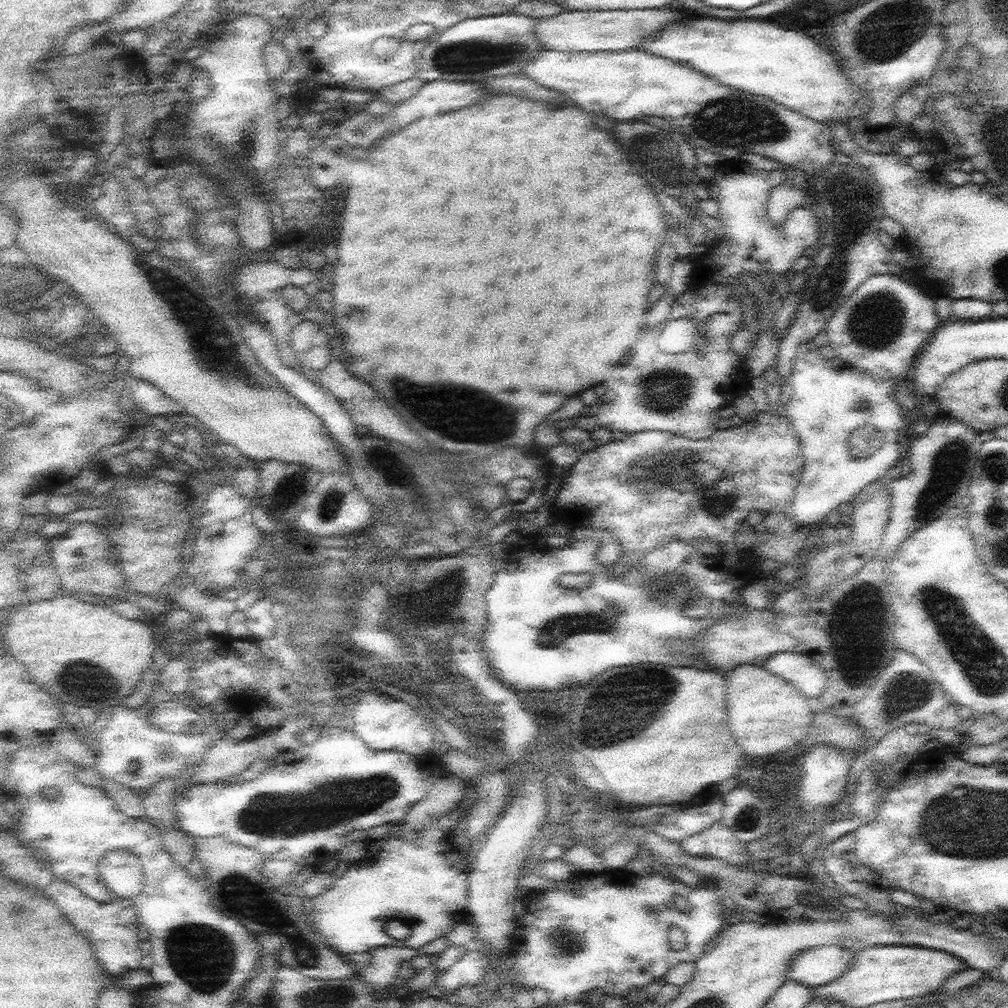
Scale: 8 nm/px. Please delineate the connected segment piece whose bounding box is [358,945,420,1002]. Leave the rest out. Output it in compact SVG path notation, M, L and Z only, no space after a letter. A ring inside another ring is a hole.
M381 946L369 950L370 960L368 965L358 971L374 990L375 1002L380 997L387 995L387 990L392 989L392 980L399 976L399 970L405 960L412 960L420 954L420 950L407 946Z

